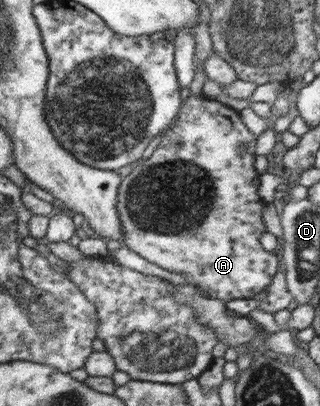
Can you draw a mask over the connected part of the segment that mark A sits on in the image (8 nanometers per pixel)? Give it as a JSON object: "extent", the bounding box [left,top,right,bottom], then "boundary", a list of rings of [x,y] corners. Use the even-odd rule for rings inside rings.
{"extent":[116,95,277,299],"boundary":[[[203,95],[187,96],[177,123],[161,136],[153,154],[121,179],[116,209],[123,244],[147,262],[182,274],[186,282],[194,282],[211,299],[251,299],[253,294],[261,292],[275,274],[277,258],[259,244],[259,236],[265,232],[261,220],[265,206],[259,196],[255,198],[255,139],[231,107]],[[241,145],[244,151],[239,154]]]}

